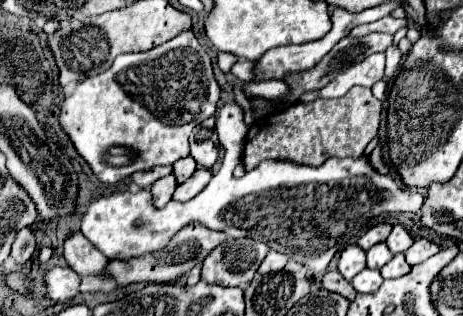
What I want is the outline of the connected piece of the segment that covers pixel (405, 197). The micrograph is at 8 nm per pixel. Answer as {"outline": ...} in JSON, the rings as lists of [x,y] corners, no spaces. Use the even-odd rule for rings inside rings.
{"outline":[[[224,102],[224,106],[216,112],[216,132],[220,138],[220,144],[226,148],[226,154],[222,158],[220,170],[212,176],[210,184],[192,200],[188,202],[168,202],[164,208],[156,208],[152,204],[150,190],[138,190],[138,192],[120,192],[112,196],[96,198],[84,218],[82,218],[82,234],[108,258],[108,260],[130,260],[134,256],[150,254],[150,252],[162,252],[172,236],[184,228],[186,224],[200,222],[210,230],[226,232],[232,238],[252,238],[258,242],[268,244],[272,250],[286,254],[288,258],[304,264],[312,272],[326,272],[326,266],[334,258],[336,252],[344,250],[352,238],[356,238],[364,226],[384,214],[384,212],[412,212],[421,214],[424,196],[420,192],[408,190],[400,180],[392,176],[380,174],[372,164],[370,156],[362,154],[358,158],[328,158],[320,166],[304,166],[290,160],[266,160],[242,178],[234,178],[235,167],[241,161],[245,137],[248,127],[244,124],[244,112],[236,102]]]}

